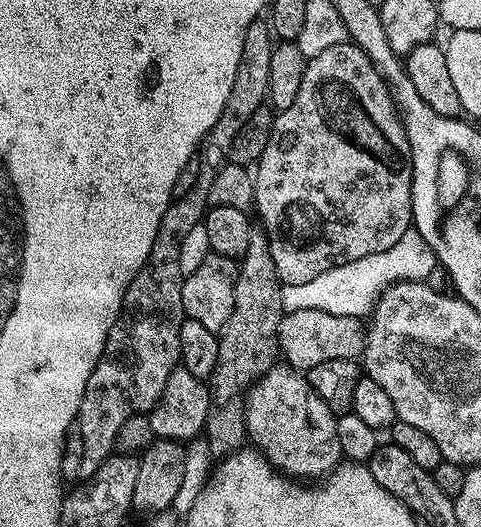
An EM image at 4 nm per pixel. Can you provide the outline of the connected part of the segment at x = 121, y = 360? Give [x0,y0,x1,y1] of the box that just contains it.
[76,19,275,474]

